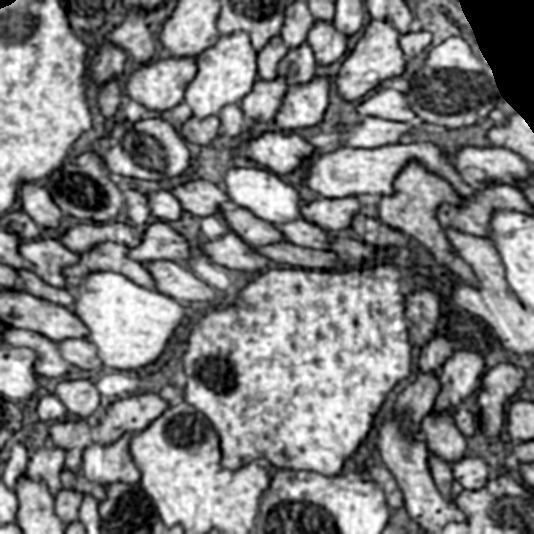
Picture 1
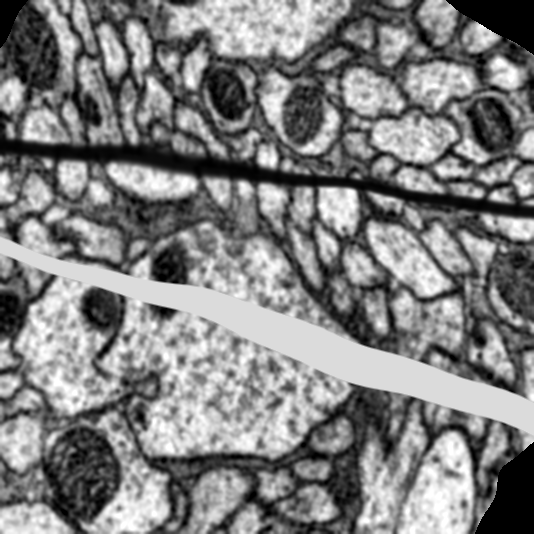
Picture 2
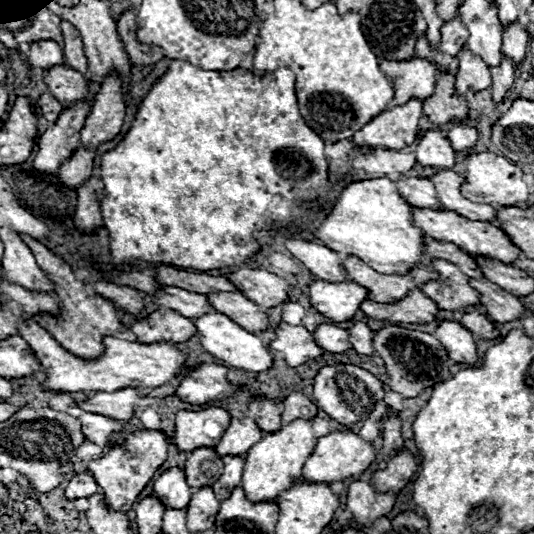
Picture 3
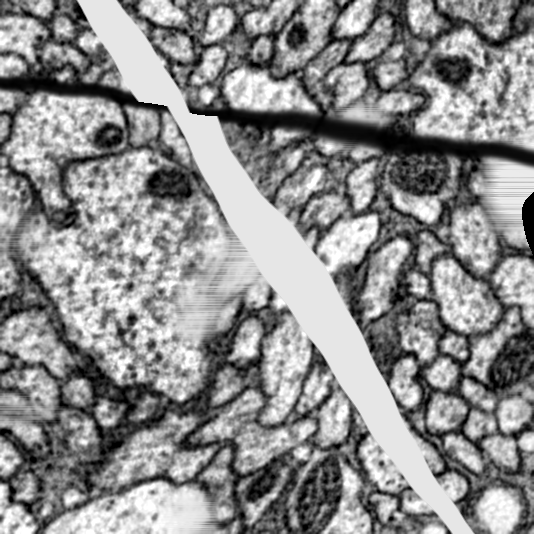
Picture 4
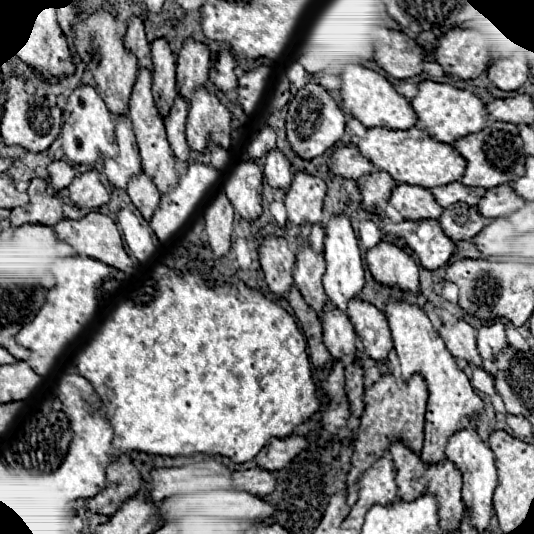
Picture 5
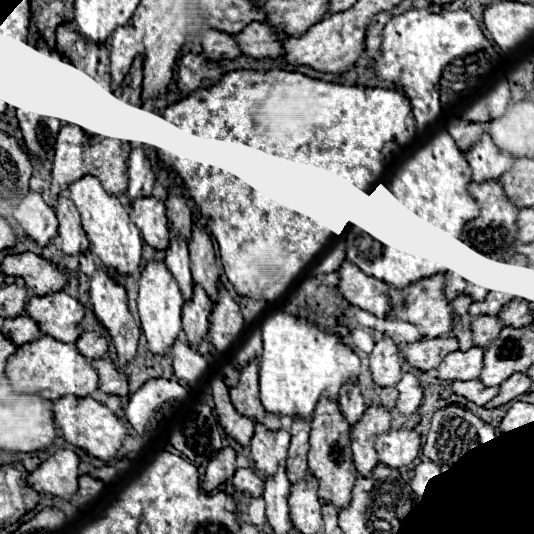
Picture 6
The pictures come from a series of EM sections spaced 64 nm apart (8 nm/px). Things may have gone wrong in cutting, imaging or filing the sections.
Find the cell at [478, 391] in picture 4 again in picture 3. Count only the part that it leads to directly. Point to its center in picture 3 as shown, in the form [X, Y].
[203, 508]

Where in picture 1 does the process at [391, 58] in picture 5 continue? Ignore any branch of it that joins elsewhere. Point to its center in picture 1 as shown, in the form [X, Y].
[133, 33]

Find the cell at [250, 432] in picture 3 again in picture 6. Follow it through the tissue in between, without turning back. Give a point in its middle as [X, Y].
[59, 316]

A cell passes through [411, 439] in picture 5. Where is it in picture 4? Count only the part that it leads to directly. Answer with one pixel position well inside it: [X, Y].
[239, 424]

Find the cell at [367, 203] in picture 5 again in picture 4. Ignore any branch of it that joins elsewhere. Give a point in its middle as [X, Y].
[419, 285]

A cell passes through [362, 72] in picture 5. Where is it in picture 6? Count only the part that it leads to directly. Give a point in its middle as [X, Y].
[89, 425]

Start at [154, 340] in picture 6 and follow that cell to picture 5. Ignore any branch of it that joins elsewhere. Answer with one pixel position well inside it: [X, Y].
[344, 278]

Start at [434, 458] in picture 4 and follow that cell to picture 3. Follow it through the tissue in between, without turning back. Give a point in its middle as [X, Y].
[121, 475]

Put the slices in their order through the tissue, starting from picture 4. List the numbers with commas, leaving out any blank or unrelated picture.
4, 6, 2, 1, 3, 5

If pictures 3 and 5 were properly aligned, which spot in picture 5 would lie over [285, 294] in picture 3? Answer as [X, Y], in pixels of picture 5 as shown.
[264, 225]

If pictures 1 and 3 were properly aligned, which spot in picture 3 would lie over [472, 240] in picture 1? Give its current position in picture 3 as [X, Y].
[35, 291]

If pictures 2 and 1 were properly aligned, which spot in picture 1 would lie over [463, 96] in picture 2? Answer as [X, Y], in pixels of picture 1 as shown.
[217, 1]

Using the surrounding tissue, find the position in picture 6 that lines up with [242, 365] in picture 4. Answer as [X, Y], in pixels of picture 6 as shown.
[141, 207]

